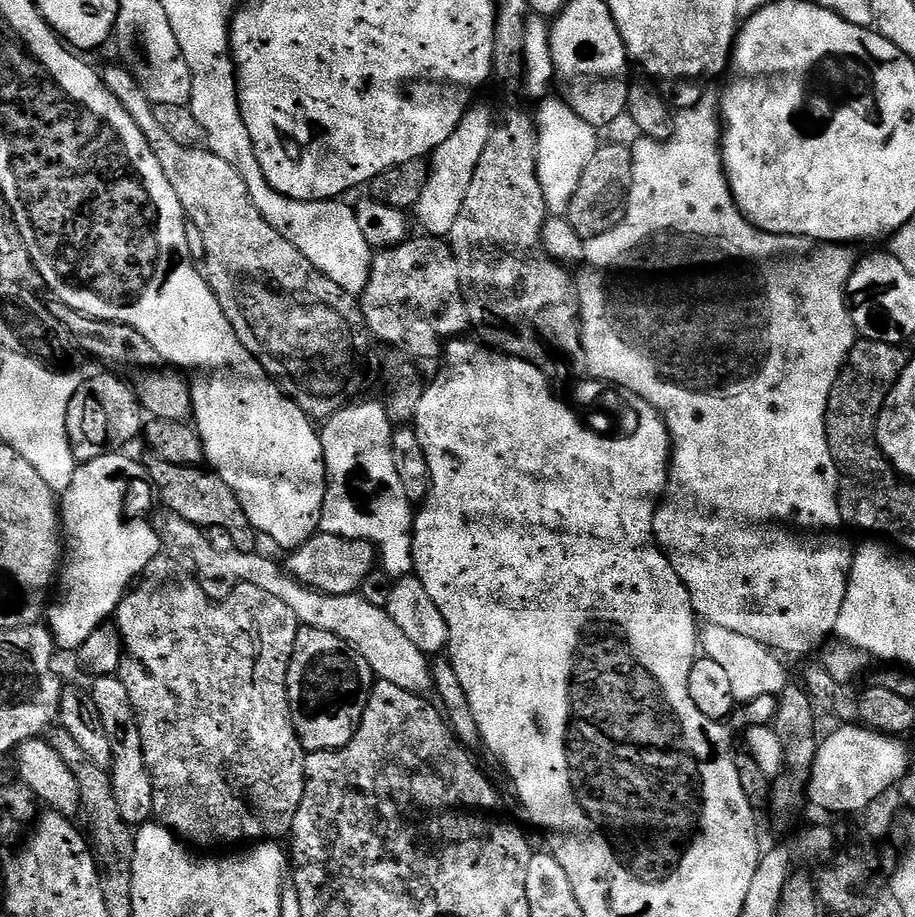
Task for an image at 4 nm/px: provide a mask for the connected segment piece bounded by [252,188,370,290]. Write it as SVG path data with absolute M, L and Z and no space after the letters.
M265 189L265 194L254 194L253 203L263 221L275 228L278 233L304 257L311 262L316 271L340 287L359 289L367 282L370 267L370 247L363 240L356 228L343 228L336 221L336 212L331 203L319 200L296 200L289 196L278 195L272 189Z

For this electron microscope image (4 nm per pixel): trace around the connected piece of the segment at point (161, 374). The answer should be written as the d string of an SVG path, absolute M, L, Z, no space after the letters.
M105 320L84 322L80 328L80 348L104 367L101 369L119 376L131 388L135 403L140 403L149 412L149 417L181 422L189 419L192 409L189 385L185 381L183 384L178 377L181 375L165 367L155 350L130 326L111 324Z

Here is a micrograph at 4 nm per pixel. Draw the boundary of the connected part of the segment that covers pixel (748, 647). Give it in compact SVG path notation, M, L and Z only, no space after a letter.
M707 625L700 636L700 644L704 647L703 655L720 668L721 677L728 683L732 691L732 699L736 702L747 702L759 696L771 696L785 687L784 668L780 665L781 657L765 644L757 640L722 630L720 626Z

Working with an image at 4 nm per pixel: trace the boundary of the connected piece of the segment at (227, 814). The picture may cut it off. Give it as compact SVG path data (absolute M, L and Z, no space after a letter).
M147 576L121 599L114 613L114 628L127 659L129 656L133 660L132 677L126 680L128 703L134 713L134 728L140 737L141 753L150 781L150 807L156 815L153 817L181 841L189 845L201 844L204 848L212 848L215 844L240 844L243 840L260 842L265 838L276 838L283 828L285 831L285 817L295 809L301 794L298 787L298 756L296 760L296 752L301 751L301 746L296 740L292 720L288 717L285 693L278 687L277 677L276 680L272 677L272 667L276 664L276 643L280 640L281 609L276 599L266 594L266 590L258 590L258 586L236 584L233 592L221 604L203 604L195 600L182 585L164 576Z

